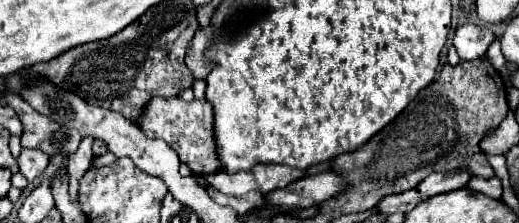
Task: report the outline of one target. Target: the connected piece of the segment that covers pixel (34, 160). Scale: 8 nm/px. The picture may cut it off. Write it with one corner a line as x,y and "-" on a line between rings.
21,149
17,163
19,163
19,171
31,183
35,177
39,177
43,173
43,169
49,163
49,157
43,151
37,151
37,149

